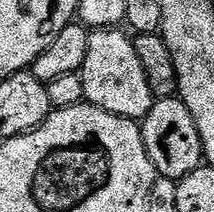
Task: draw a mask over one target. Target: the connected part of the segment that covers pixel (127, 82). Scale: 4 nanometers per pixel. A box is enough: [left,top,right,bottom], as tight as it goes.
[80,30,154,121]

